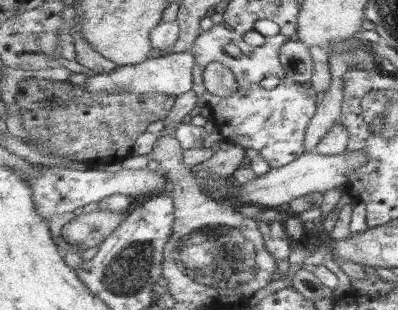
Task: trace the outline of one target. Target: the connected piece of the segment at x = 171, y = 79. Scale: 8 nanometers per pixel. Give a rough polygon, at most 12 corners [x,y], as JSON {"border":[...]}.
{"border":[[194,53],[121,66],[85,81],[92,92],[180,96],[194,88]]}

